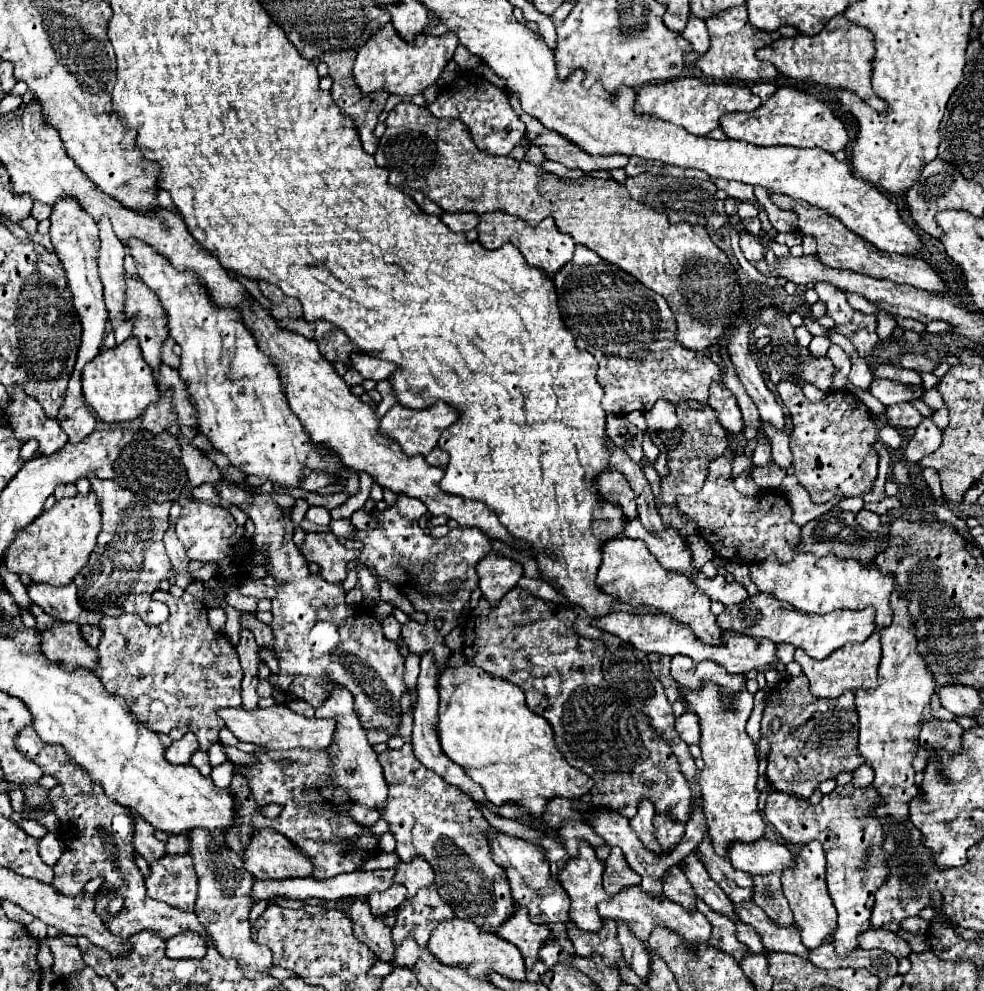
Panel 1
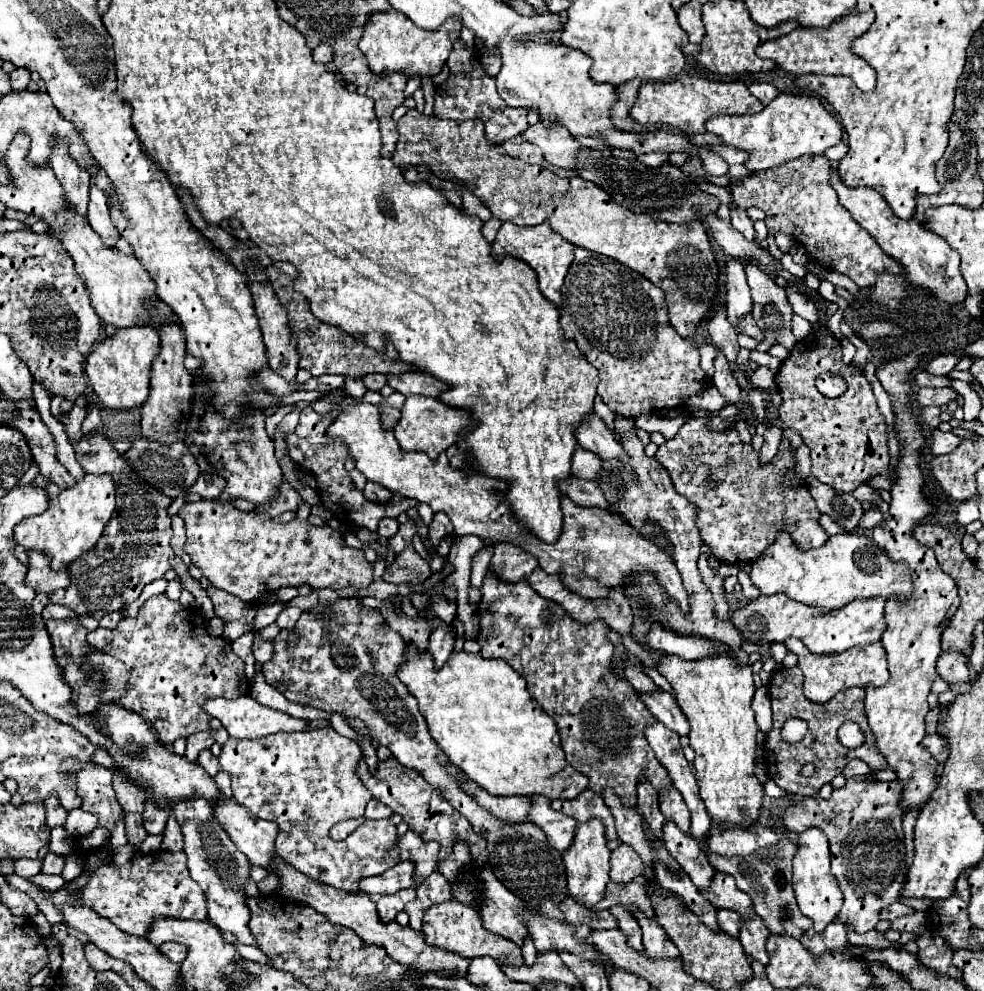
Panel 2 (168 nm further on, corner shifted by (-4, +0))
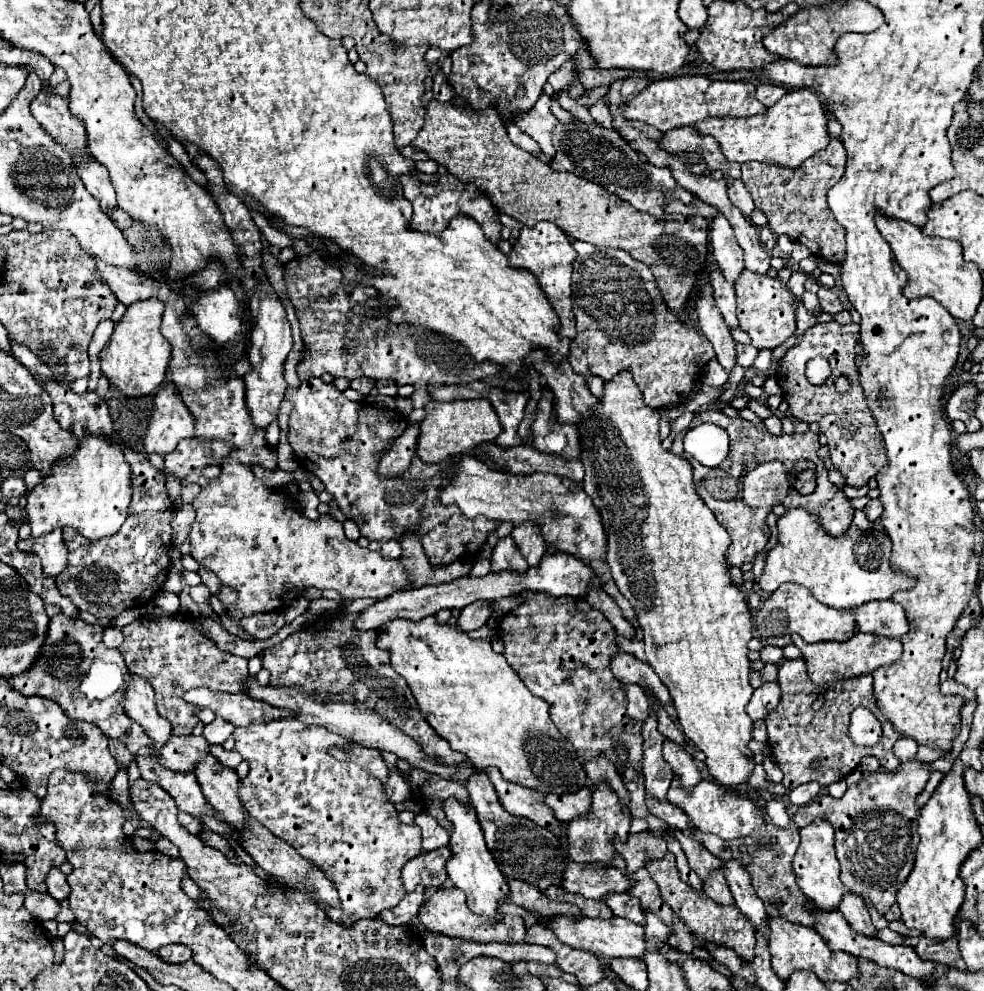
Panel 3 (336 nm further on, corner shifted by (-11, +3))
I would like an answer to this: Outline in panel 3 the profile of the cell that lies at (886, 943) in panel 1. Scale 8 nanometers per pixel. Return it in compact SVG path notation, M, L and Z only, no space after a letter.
M844 894L842 896L842 902L838 904L838 910L844 914L846 922L860 934L866 934L866 936L874 936L874 924L870 920L870 914L868 914L868 908L864 906L864 900L862 896L854 896L854 894Z

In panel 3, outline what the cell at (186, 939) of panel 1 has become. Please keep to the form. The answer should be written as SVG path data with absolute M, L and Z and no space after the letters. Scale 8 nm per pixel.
M170 944L170 946L166 946L166 948L160 948L156 954L158 954L164 962L170 962L170 964L182 964L182 962L190 960L190 956L192 956L190 948L182 946L182 944Z

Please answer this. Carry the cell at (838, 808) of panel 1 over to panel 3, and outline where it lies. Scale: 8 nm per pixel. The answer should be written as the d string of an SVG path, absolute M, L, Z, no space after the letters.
M918 758L902 762L896 772L866 772L842 798L816 796L792 816L798 828L804 828L814 818L824 818L834 826L836 856L842 870L840 878L846 890L868 898L880 914L886 914L896 902L896 892L912 870L916 844L920 840L916 834L920 812L916 798L924 790L930 774L930 764Z

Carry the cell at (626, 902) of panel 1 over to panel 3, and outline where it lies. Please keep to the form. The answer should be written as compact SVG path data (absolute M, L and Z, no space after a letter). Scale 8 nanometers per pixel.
M566 862L566 872L562 876L562 888L566 892L582 894L584 898L602 900L608 892L628 892L634 880L622 874L618 868L582 868L582 864Z

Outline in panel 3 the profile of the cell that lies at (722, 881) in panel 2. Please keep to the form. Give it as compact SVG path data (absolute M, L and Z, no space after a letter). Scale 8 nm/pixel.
M670 828L670 832L676 836L676 840L680 842L690 868L700 876L706 878L710 874L710 870L720 870L722 868L722 860L718 860L714 854L710 854L706 848L698 848L698 844L694 844L694 840L690 840L690 836L686 836L684 832L674 832Z

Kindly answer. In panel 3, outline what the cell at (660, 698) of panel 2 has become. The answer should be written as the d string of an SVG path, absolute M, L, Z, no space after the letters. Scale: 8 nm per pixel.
M622 650L614 652L612 662L610 662L610 670L624 684L628 684L628 682L642 684L642 682L646 682L648 690L652 690L656 694L660 704L672 702L670 696L668 696L668 690L664 688L664 684L660 684L660 678L654 674L654 670L646 662L636 660L634 654L628 654L628 652L622 652Z

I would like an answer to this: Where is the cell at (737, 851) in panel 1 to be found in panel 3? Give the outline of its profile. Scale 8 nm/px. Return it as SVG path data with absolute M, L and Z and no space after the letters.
M700 780L698 788L694 788L694 792L686 792L678 782L672 782L666 798L672 804L678 804L692 818L692 822L698 830L716 834L722 840L748 836L756 826L764 824L762 812L746 796L742 796L738 792L722 792L722 788L718 788L718 784L714 784L712 780Z

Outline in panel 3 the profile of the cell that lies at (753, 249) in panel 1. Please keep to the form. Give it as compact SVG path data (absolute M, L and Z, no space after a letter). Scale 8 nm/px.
M734 180L734 182L728 184L728 198L730 198L730 202L732 202L736 208L740 208L740 212L742 212L746 218L750 218L750 214L752 214L752 210L754 210L754 202L752 202L750 192L746 192L746 186L742 184L742 180Z

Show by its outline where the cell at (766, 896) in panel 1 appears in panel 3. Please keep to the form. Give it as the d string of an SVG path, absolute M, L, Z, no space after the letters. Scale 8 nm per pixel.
M766 820L766 824L762 824L762 828L756 828L750 836L742 836L738 840L718 840L718 836L710 836L710 834L702 832L702 844L720 860L740 860L746 866L746 870L752 876L752 886L754 886L756 894L760 896L760 900L764 902L766 914L770 918L782 916L790 922L798 922L804 926L814 924L812 914L804 908L808 898L798 888L798 884L794 880L794 872L792 872L792 858L800 844L798 828L794 824L790 824L788 828L780 828L780 826L772 824L770 820Z

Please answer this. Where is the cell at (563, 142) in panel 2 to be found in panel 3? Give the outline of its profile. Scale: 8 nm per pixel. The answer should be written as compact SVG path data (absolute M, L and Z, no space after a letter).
M542 94L534 104L534 108L530 108L530 112L526 112L526 116L522 116L522 120L518 120L516 124L524 134L528 134L538 142L538 146L546 156L554 156L556 152L552 146L552 130L558 124L558 120L550 112L550 104L552 98Z

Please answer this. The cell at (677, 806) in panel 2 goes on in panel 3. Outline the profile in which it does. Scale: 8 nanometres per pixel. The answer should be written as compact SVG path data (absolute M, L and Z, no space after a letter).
M664 740L664 760L674 768L674 774L678 776L682 788L692 790L702 780L694 758L684 748L678 748L678 744L670 744L668 740Z

